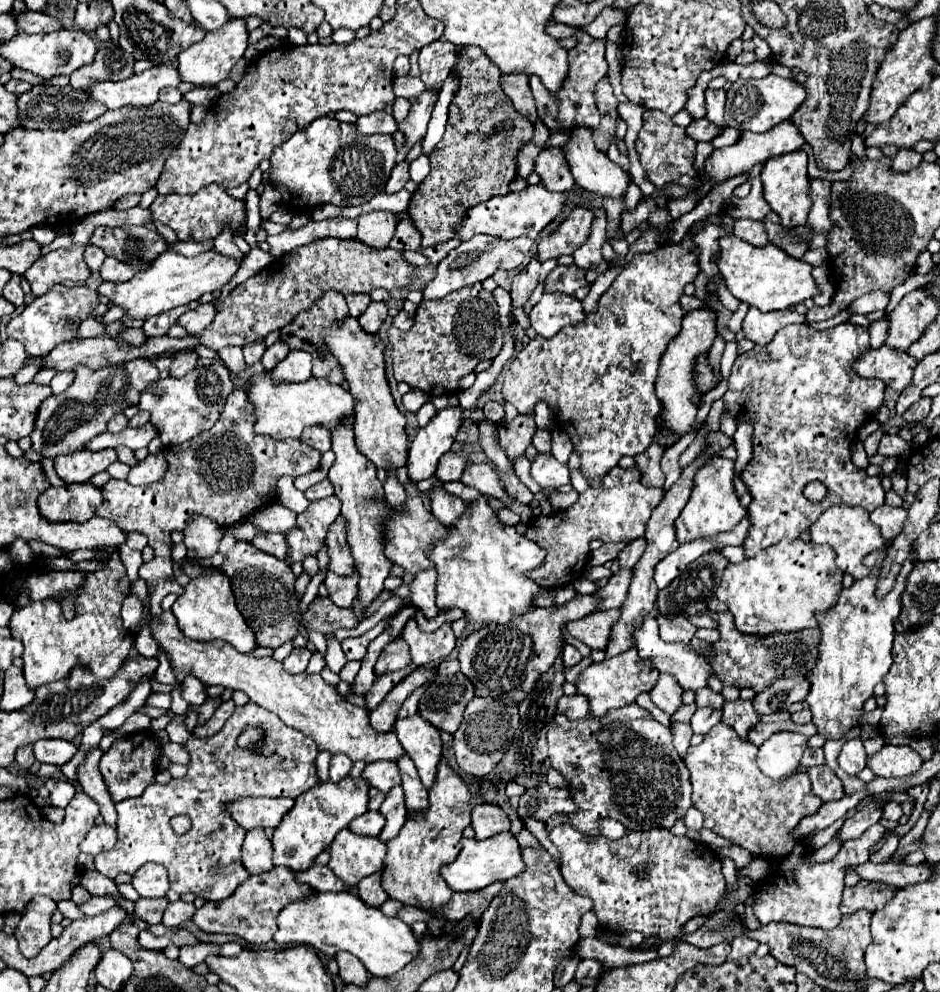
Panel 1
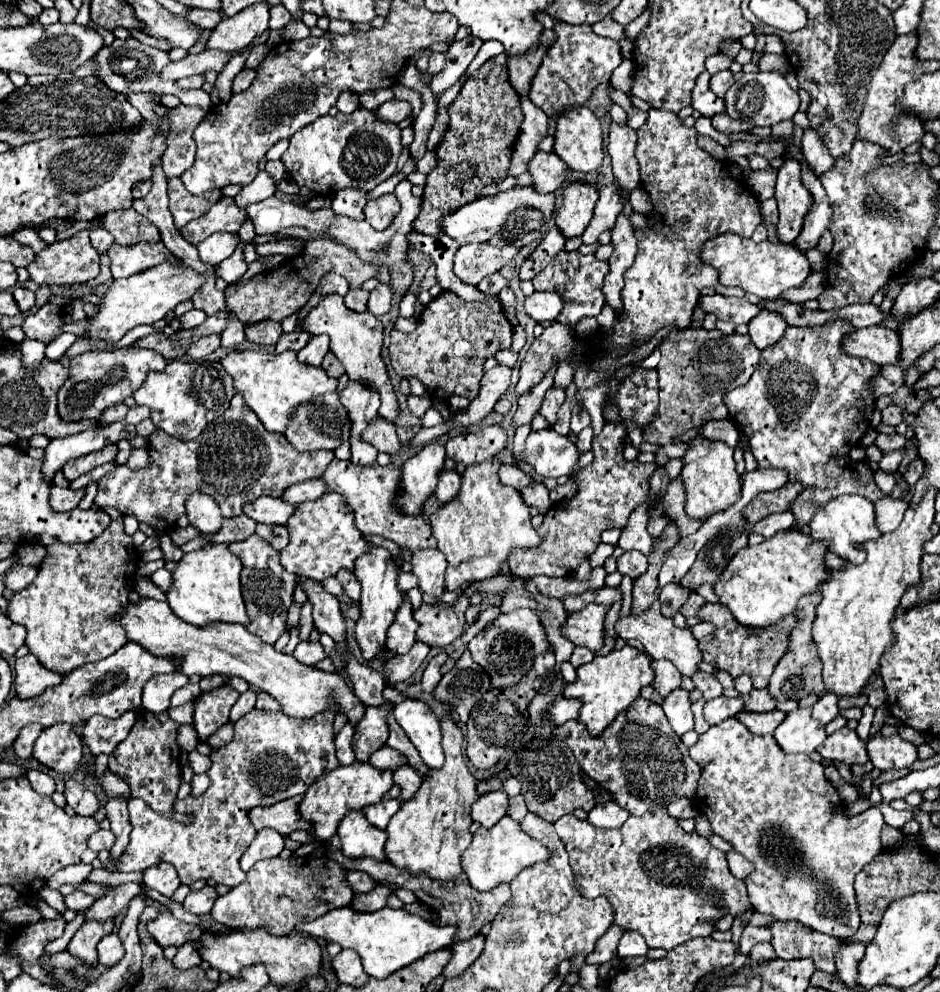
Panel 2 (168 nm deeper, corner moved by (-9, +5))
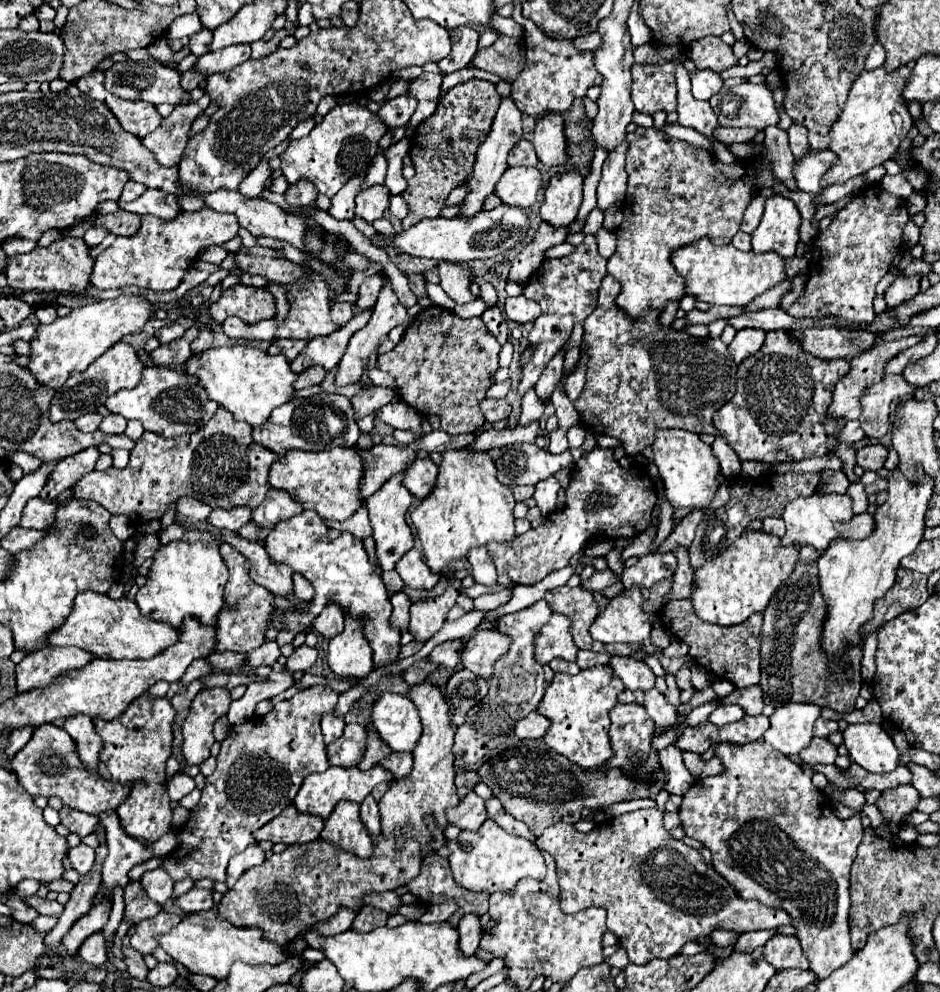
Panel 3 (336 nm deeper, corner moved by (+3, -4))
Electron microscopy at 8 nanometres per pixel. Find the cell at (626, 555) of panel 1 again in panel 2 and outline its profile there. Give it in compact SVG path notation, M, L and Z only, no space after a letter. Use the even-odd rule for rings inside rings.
M637 550L625 552L623 556L617 558L617 572L621 572L623 576L629 576L631 580L645 574L645 570L647 570L647 556L643 556Z

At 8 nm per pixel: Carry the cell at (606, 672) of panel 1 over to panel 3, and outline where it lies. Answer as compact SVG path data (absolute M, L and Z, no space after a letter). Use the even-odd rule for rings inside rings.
M597 665L593 669L579 671L577 675L557 673L537 707L537 711L551 721L549 733L543 737L545 743L583 769L593 769L607 761L611 757L611 745L607 737L609 711L619 703L617 695L623 689L623 681L613 673L613 669L609 669L609 665Z

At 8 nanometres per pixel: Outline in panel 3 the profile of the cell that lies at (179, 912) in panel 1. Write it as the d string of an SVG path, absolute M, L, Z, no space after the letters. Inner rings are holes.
M191 889L187 891L185 895L181 895L177 899L177 905L183 909L185 915L191 915L191 913L199 913L199 911L207 911L211 909L215 903L213 903L213 897L211 897L211 891L209 889Z

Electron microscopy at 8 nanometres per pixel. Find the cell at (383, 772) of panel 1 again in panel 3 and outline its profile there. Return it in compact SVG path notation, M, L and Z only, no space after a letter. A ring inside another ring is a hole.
M367 731L367 735L369 735L369 741L367 741L367 753L365 753L365 757L361 759L361 763L357 765L361 771L367 771L367 769L379 765L379 763L391 753L389 745L385 745L385 741L381 741L375 733Z

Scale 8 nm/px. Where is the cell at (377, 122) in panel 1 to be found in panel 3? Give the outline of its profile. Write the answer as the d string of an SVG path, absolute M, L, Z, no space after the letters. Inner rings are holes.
M399 95L391 101L385 101L385 105L379 109L379 117L381 121L389 127L389 129L395 129L395 127L405 127L415 111L415 105L417 101L411 97L411 95Z

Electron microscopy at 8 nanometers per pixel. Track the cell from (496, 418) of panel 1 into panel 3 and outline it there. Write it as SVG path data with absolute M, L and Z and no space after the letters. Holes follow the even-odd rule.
M483 399L481 401L481 411L483 411L483 415L489 423L495 423L495 421L507 419L507 415L511 411L511 405L505 399Z

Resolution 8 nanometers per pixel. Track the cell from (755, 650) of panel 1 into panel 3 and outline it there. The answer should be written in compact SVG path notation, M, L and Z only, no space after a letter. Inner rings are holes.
M691 599L683 601L669 601L661 613L659 619L665 627L669 627L677 639L685 641L689 645L689 657L703 667L705 671L713 673L715 677L731 681L735 687L751 687L757 685L761 675L761 625L763 615L755 613L745 621L745 625L733 625L733 629L721 629L721 625L713 625L707 621L701 621L693 613Z

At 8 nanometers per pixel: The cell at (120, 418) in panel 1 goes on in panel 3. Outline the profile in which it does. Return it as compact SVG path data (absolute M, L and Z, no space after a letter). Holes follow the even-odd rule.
M87 413L87 415L79 417L79 419L75 421L75 425L77 425L77 429L81 429L81 431L95 431L95 429L99 427L101 419L103 419L103 417L101 417L99 413Z

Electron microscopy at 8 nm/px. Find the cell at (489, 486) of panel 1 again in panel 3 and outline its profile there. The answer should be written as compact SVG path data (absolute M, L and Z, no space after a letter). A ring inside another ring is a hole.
M509 485L509 489L513 491L515 501L527 501L535 491L535 487L527 487L527 485Z

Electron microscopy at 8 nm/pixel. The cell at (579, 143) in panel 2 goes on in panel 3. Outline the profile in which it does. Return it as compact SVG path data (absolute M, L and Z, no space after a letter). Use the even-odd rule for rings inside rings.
M545 113L545 117L537 119L535 125L535 151L539 161L545 167L565 167L567 157L567 137L565 137L565 121L559 113Z

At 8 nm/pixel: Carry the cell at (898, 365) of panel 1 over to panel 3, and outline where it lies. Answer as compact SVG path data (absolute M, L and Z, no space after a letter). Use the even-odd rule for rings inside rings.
M841 329L791 331L805 351L819 359L853 359L875 345L873 333L849 333Z

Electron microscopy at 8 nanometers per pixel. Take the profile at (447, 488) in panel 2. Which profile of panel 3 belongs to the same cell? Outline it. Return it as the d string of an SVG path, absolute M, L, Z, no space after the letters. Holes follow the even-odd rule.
M415 459L415 463L405 469L405 481L403 481L403 485L419 501L423 501L433 491L437 475L439 475L439 469L437 469L437 465L431 459Z

